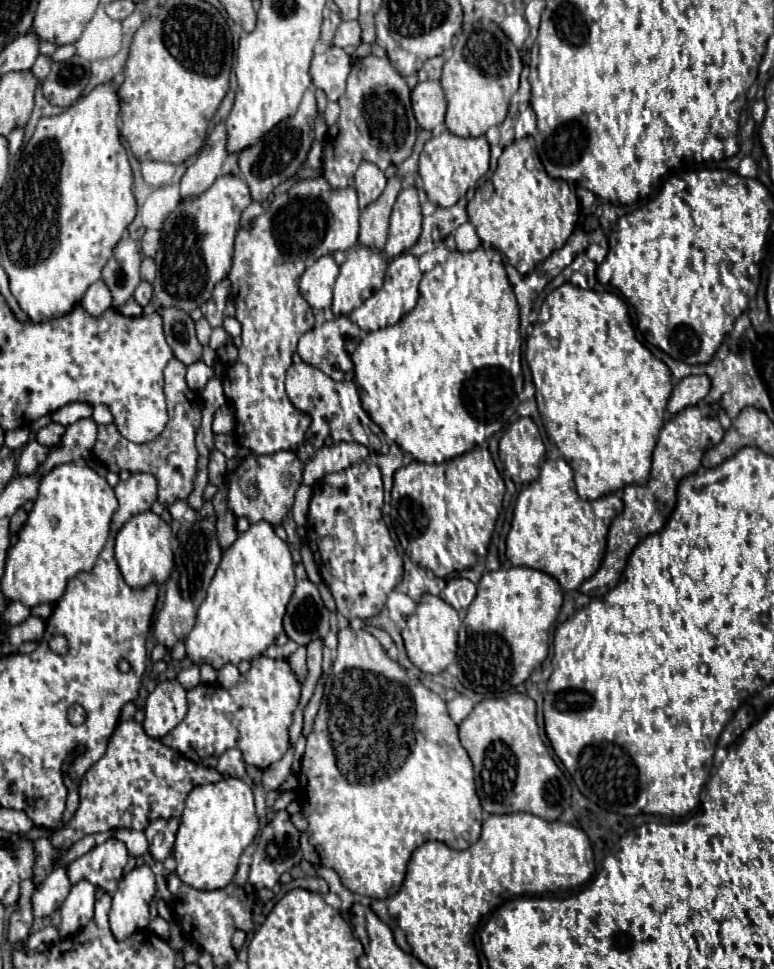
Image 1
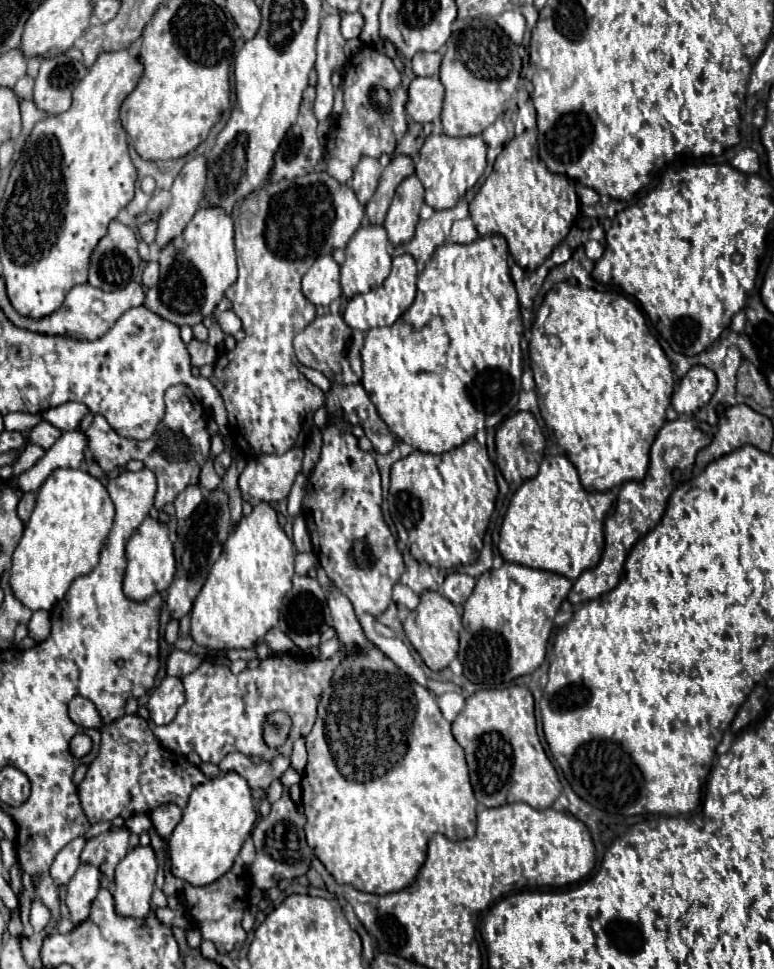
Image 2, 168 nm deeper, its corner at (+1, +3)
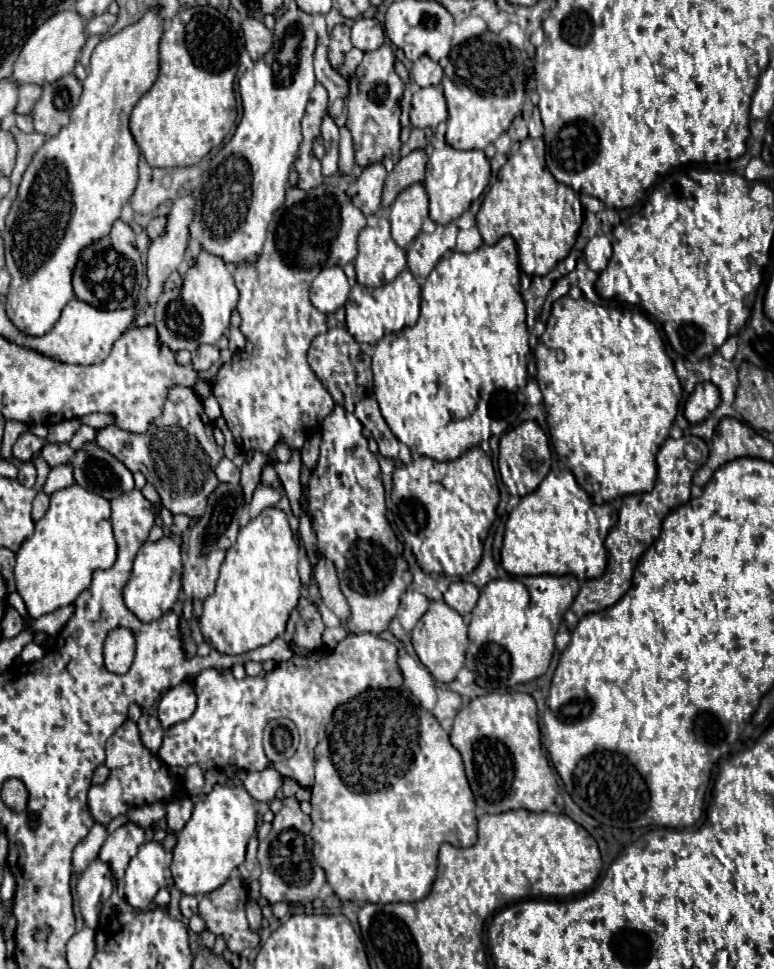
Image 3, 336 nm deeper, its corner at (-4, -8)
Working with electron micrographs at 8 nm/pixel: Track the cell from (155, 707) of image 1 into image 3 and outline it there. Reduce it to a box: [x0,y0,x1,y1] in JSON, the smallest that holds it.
[158,682,196,728]

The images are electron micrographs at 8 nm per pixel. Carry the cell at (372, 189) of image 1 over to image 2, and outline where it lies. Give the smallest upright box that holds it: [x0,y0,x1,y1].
[351,157,383,205]

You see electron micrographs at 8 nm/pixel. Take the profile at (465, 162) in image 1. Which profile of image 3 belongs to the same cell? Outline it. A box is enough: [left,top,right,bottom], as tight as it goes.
[426,146,490,224]

